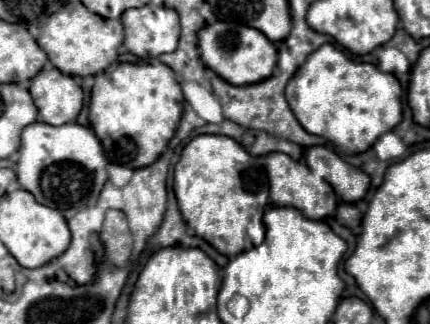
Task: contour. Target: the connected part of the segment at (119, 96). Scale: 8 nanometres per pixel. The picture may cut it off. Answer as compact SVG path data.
M119 63L95 77L89 103L89 123L101 139L111 163L141 169L151 165L167 147L183 113L183 93L175 73L163 65Z

